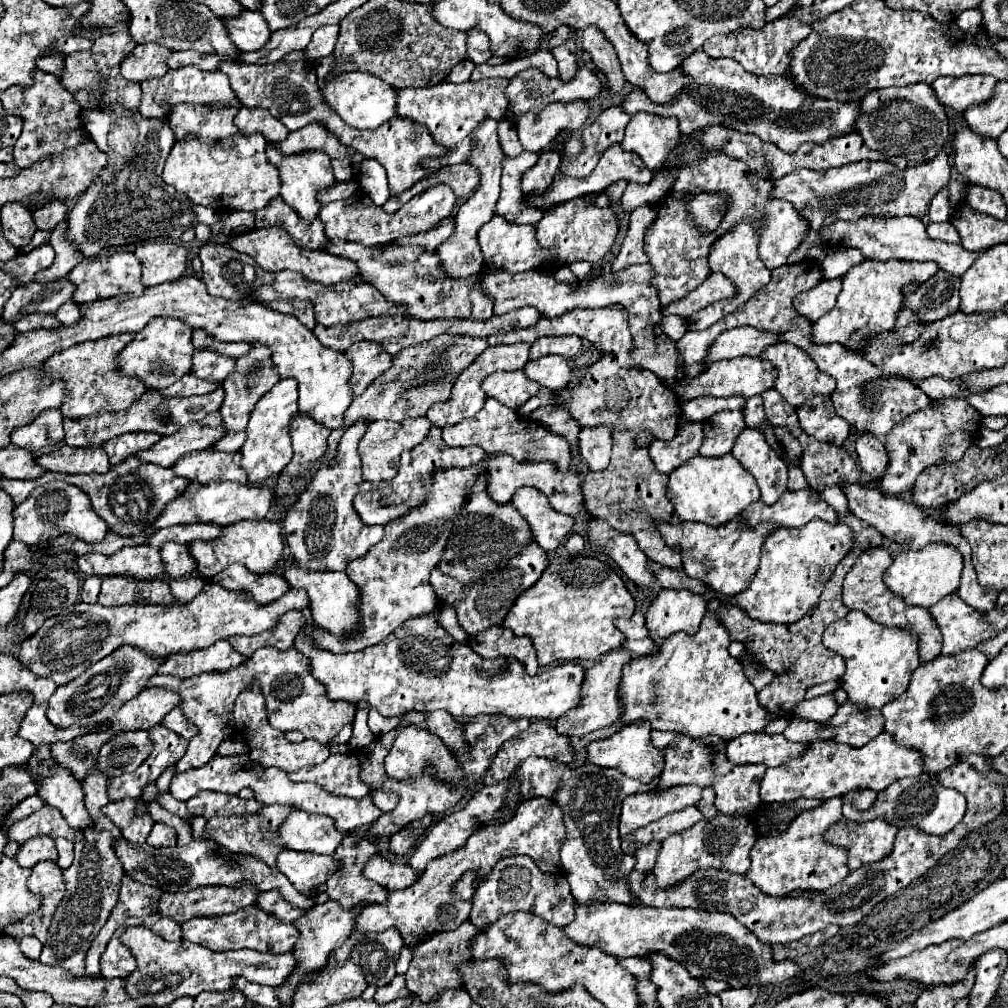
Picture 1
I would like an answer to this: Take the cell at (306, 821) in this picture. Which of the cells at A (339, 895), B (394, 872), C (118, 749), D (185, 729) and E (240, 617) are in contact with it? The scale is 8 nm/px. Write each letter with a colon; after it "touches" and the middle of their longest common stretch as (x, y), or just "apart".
A: touches (339, 843)
B: apart
C: apart
D: apart
E: apart

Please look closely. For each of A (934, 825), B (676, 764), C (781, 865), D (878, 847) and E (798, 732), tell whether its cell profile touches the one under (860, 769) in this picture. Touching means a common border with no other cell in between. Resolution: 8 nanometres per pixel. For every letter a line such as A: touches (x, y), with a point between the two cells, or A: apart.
A: touches (900, 778)
B: touches (760, 787)
C: touches (832, 797)
D: apart
E: touches (821, 740)

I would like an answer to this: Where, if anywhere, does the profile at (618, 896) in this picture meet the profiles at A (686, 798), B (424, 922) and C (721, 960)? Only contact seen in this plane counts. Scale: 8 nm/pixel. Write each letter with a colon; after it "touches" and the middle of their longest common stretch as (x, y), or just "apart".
A: touches (620, 811)
B: touches (565, 831)
C: touches (607, 902)

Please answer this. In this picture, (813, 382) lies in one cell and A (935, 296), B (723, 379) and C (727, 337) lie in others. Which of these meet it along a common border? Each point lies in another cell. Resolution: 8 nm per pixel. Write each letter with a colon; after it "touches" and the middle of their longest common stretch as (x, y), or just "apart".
A: apart
B: touches (775, 368)
C: touches (769, 345)

